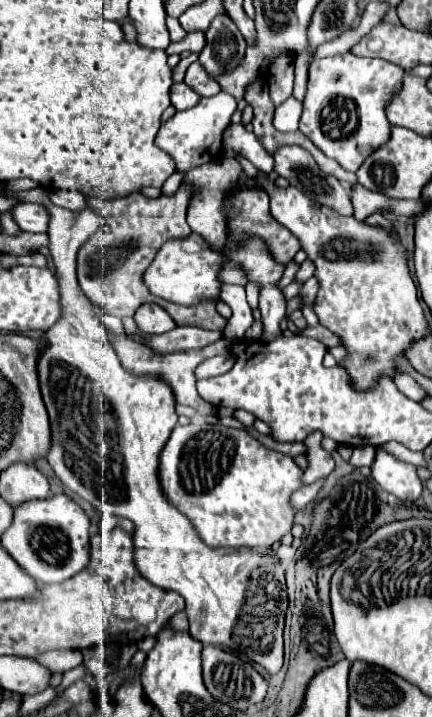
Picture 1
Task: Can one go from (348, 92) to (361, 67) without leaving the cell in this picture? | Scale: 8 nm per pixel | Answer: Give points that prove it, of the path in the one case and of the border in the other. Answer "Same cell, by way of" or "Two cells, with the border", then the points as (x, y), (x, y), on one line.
Same cell, by way of (344, 85)

